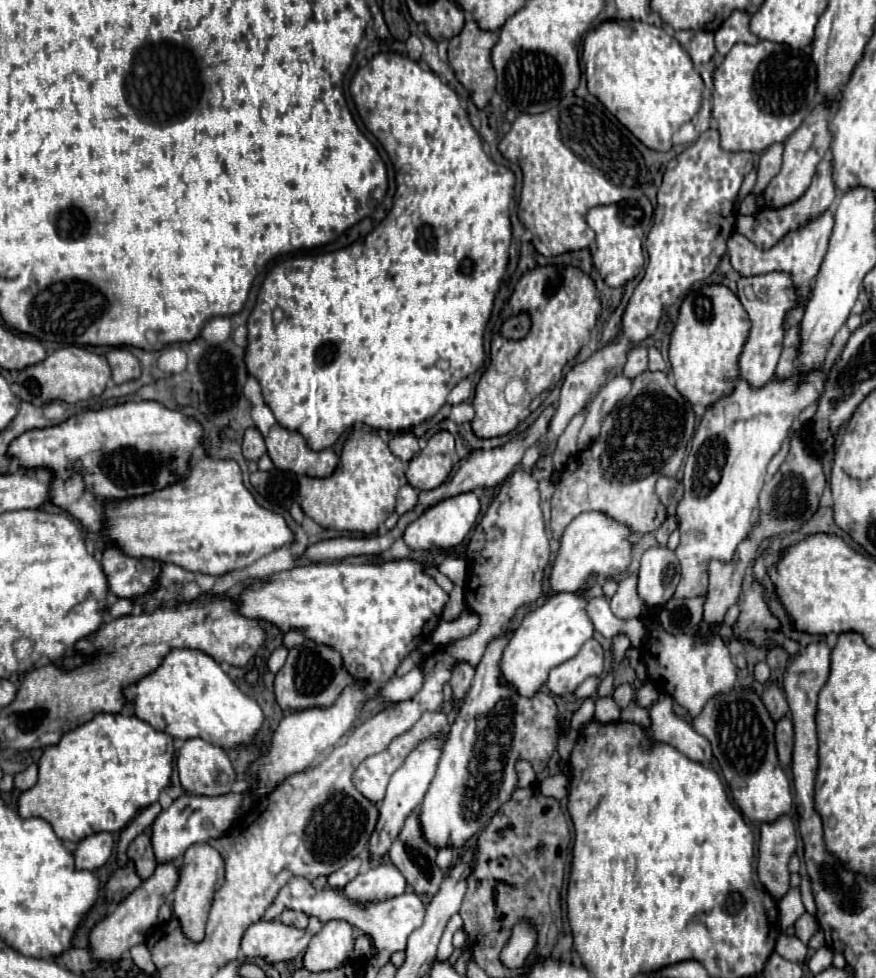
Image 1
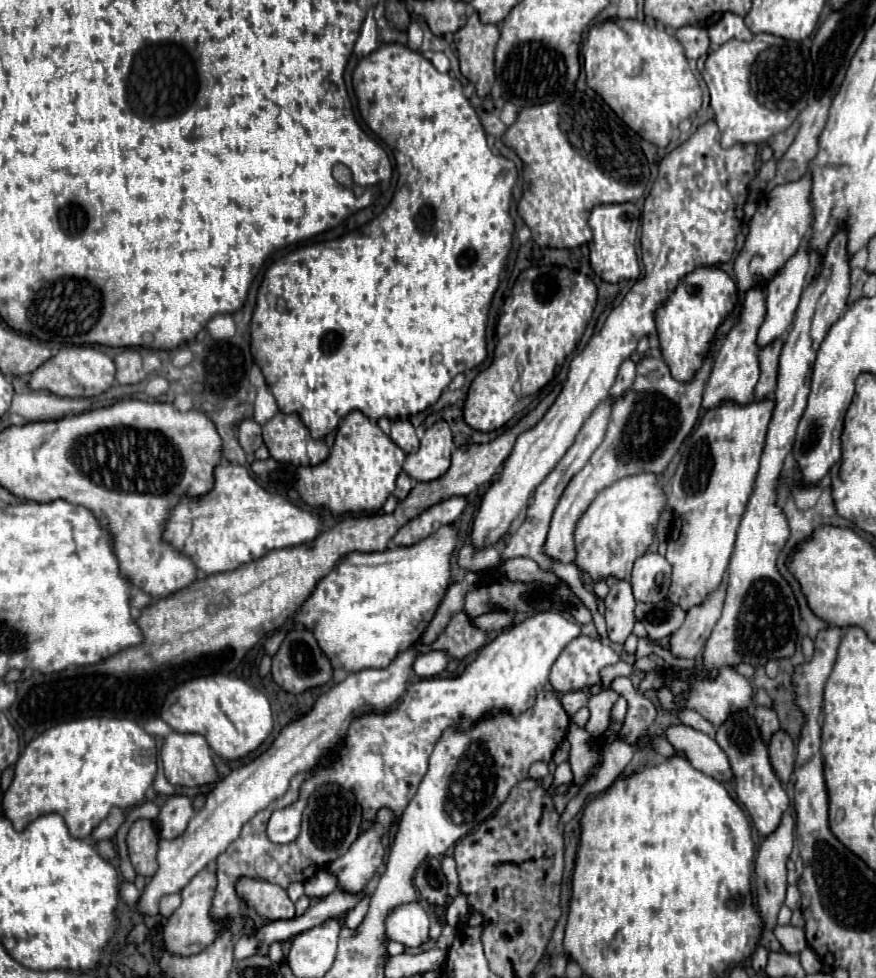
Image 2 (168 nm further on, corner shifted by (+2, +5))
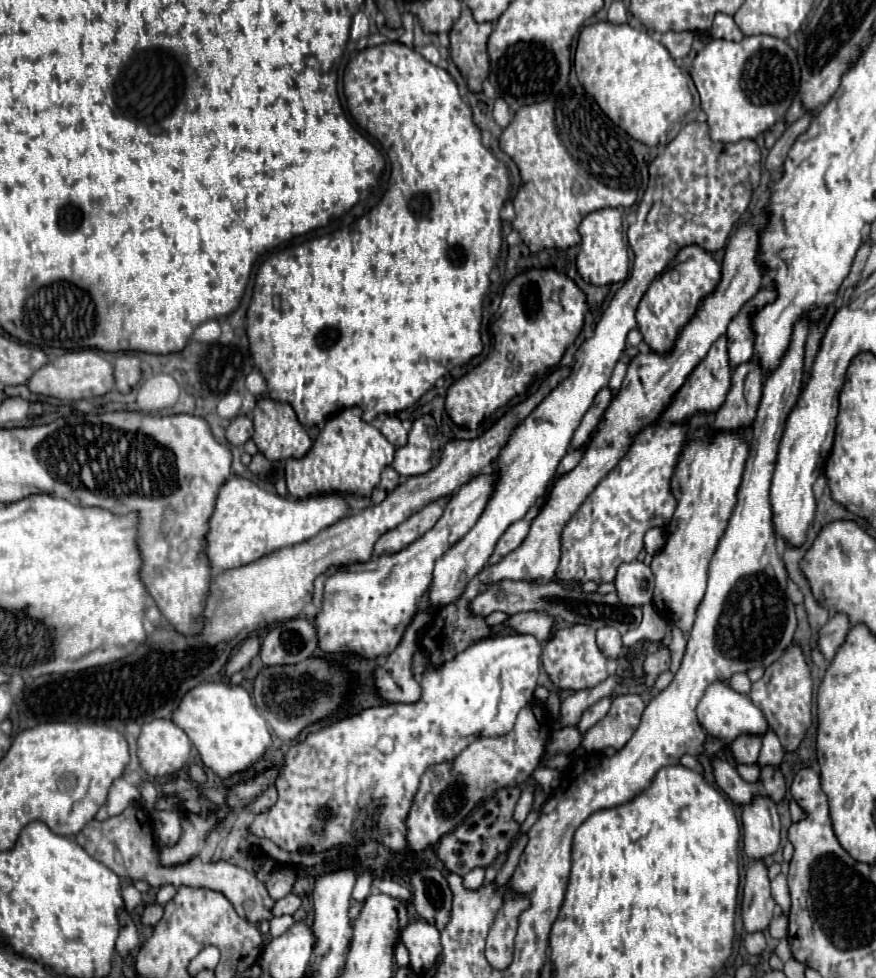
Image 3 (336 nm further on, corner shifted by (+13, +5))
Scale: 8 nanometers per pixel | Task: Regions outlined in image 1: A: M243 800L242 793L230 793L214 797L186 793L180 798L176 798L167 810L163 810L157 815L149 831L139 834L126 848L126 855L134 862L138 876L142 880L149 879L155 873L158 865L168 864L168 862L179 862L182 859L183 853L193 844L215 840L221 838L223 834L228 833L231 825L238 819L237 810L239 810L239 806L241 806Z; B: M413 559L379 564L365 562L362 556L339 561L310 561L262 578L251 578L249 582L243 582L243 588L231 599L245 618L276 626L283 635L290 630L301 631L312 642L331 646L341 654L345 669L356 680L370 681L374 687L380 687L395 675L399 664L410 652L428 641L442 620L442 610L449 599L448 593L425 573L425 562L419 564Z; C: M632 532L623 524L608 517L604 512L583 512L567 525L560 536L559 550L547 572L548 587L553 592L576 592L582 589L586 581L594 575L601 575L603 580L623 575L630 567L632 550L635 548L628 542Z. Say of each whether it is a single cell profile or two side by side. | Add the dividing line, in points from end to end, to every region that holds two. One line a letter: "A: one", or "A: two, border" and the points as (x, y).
A: two, border (149, 831), (149, 839), (157, 865)
B: one
C: one

